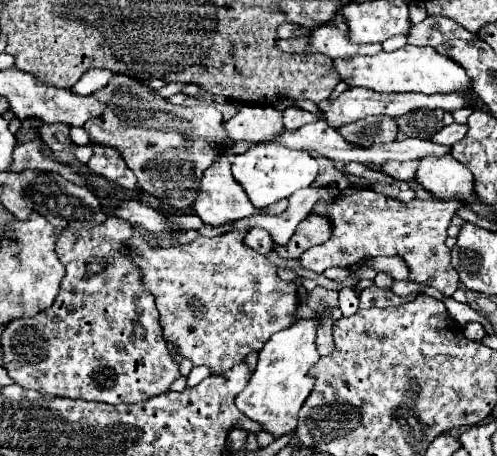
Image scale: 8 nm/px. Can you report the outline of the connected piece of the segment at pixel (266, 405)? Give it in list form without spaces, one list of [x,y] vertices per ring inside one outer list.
[[[319,311],[315,319],[299,319],[289,329],[275,333],[259,351],[259,361],[255,373],[249,379],[249,385],[235,399],[237,409],[247,419],[257,421],[263,431],[271,433],[275,439],[293,433],[297,427],[297,413],[313,389],[315,381],[307,375],[307,371],[313,363],[319,361],[319,353],[315,349],[315,331],[323,315],[325,311]]]

